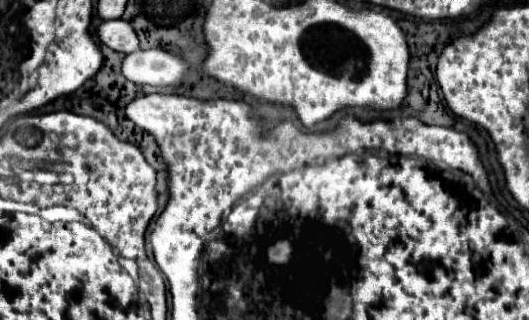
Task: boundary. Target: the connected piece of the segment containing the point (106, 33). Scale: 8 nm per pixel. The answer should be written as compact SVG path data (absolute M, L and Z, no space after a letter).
M122 19L100 23L96 29L96 35L104 45L108 45L110 49L120 51L120 53L132 53L140 47L140 41L138 41L134 29L130 27L130 23L122 21Z

